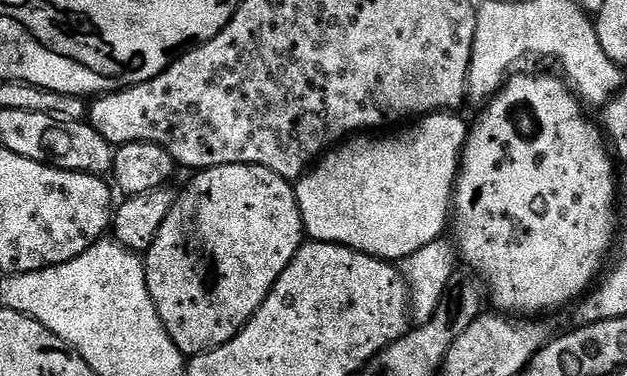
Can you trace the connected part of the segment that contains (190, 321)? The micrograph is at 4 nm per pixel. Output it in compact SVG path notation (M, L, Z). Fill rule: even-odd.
M221 165L195 172L191 177L194 178L191 179L190 186L183 193L179 192L175 196L172 211L168 211L168 219L164 219L164 223L160 223L160 231L156 235L152 247L144 254L146 282L158 312L158 318L166 328L168 336L173 339L175 347L184 355L204 353L208 349L214 349L217 345L232 340L242 330L243 325L249 321L251 315L264 303L264 299L272 291L276 279L280 279L280 275L286 270L288 263L292 263L296 251L304 243L302 216L298 213L298 204L294 199L294 185L280 175L259 165Z

